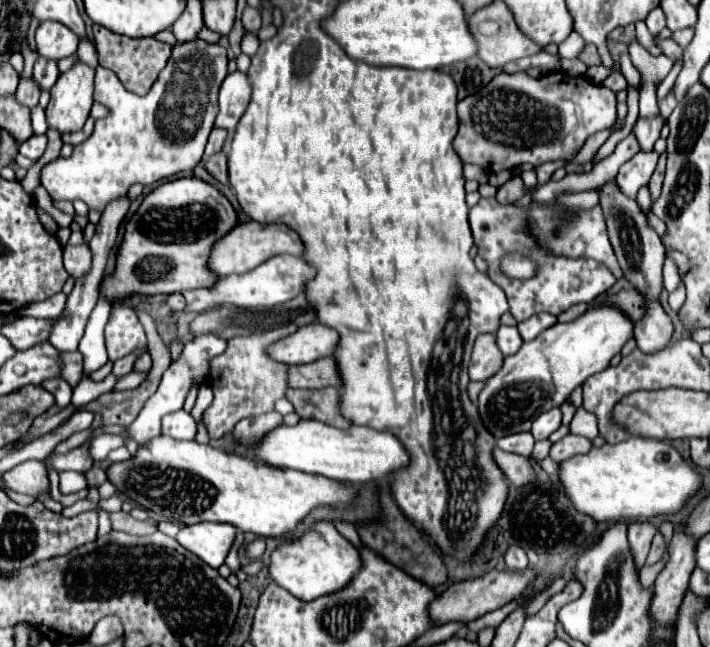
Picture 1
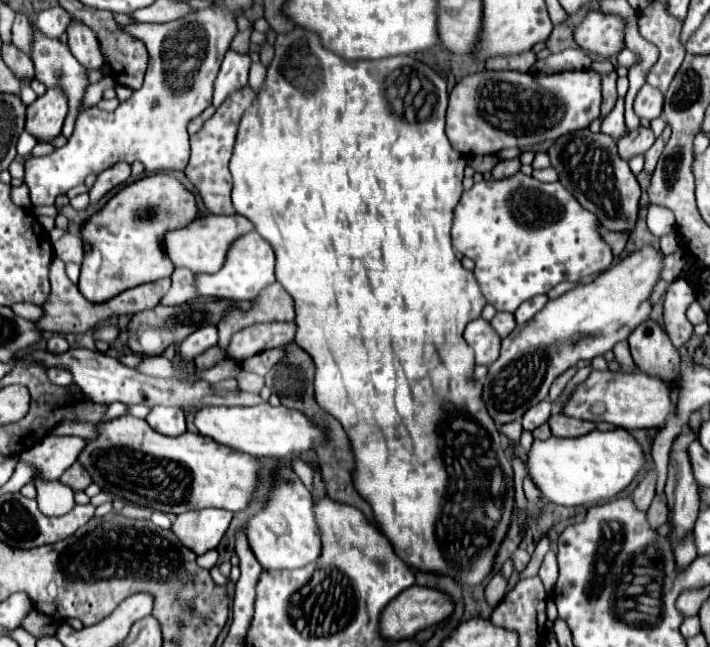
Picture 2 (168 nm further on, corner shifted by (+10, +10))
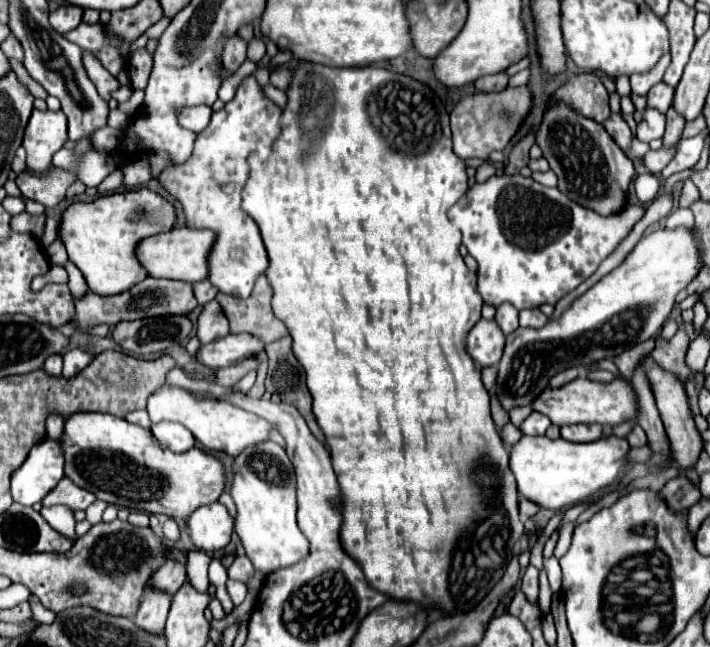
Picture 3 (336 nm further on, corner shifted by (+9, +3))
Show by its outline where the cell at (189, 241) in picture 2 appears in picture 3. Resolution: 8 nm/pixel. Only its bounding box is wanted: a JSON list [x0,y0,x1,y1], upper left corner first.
[137,228,215,282]

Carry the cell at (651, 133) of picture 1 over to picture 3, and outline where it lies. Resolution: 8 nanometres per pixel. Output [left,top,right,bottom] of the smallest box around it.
[647,82,675,114]

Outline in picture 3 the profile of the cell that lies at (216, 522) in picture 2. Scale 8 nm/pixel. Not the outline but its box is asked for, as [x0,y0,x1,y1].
[187,502,233,554]

